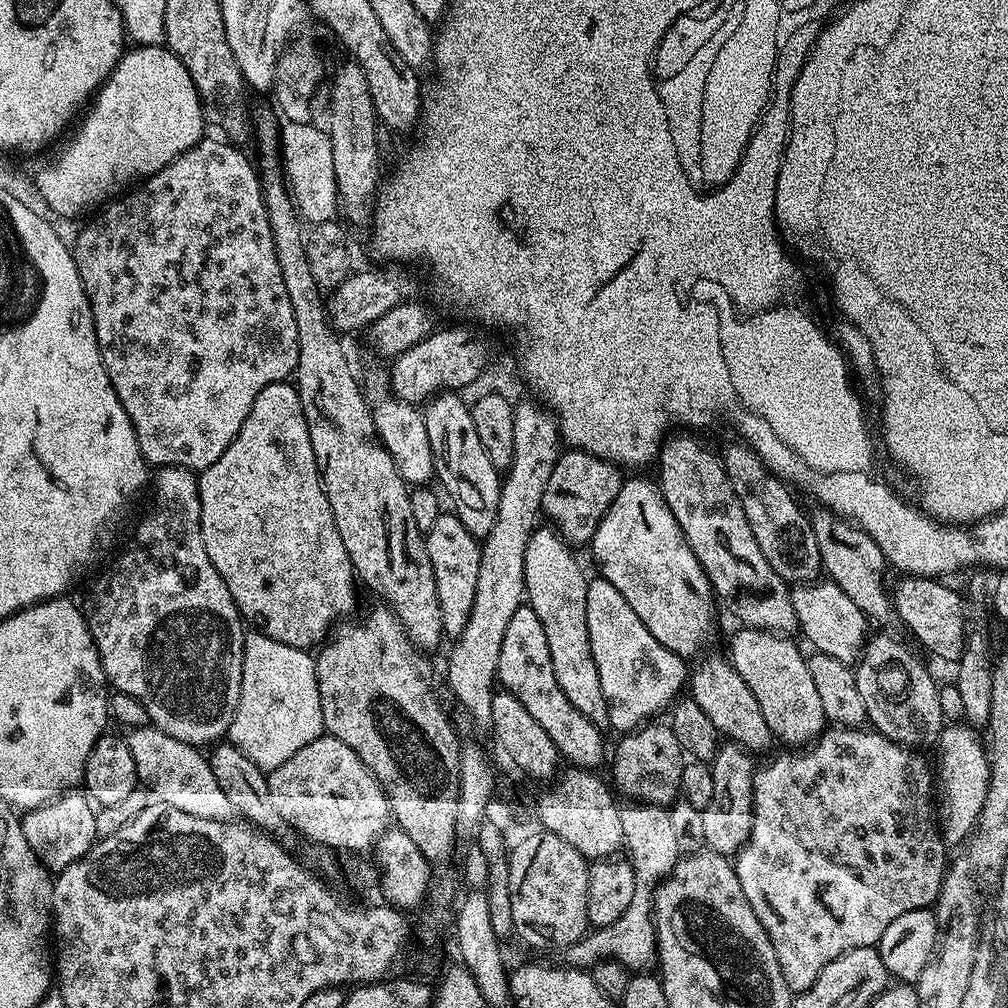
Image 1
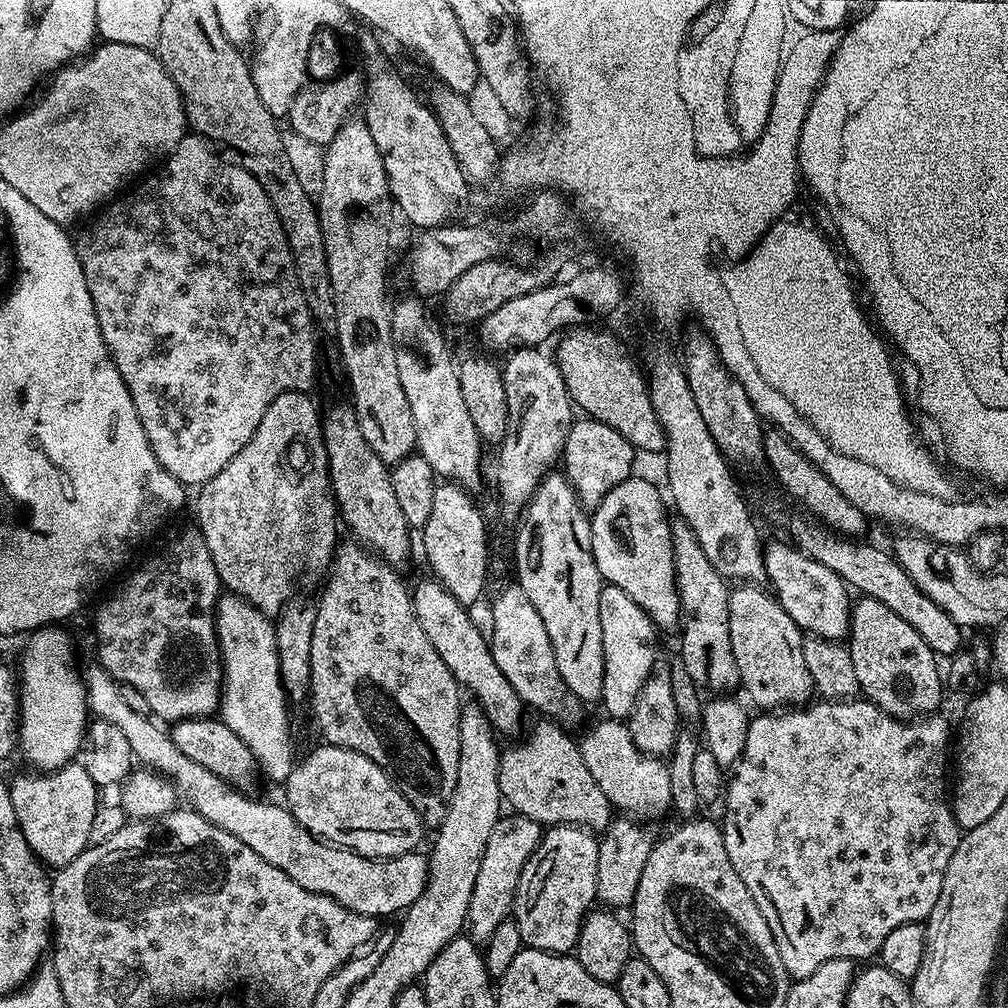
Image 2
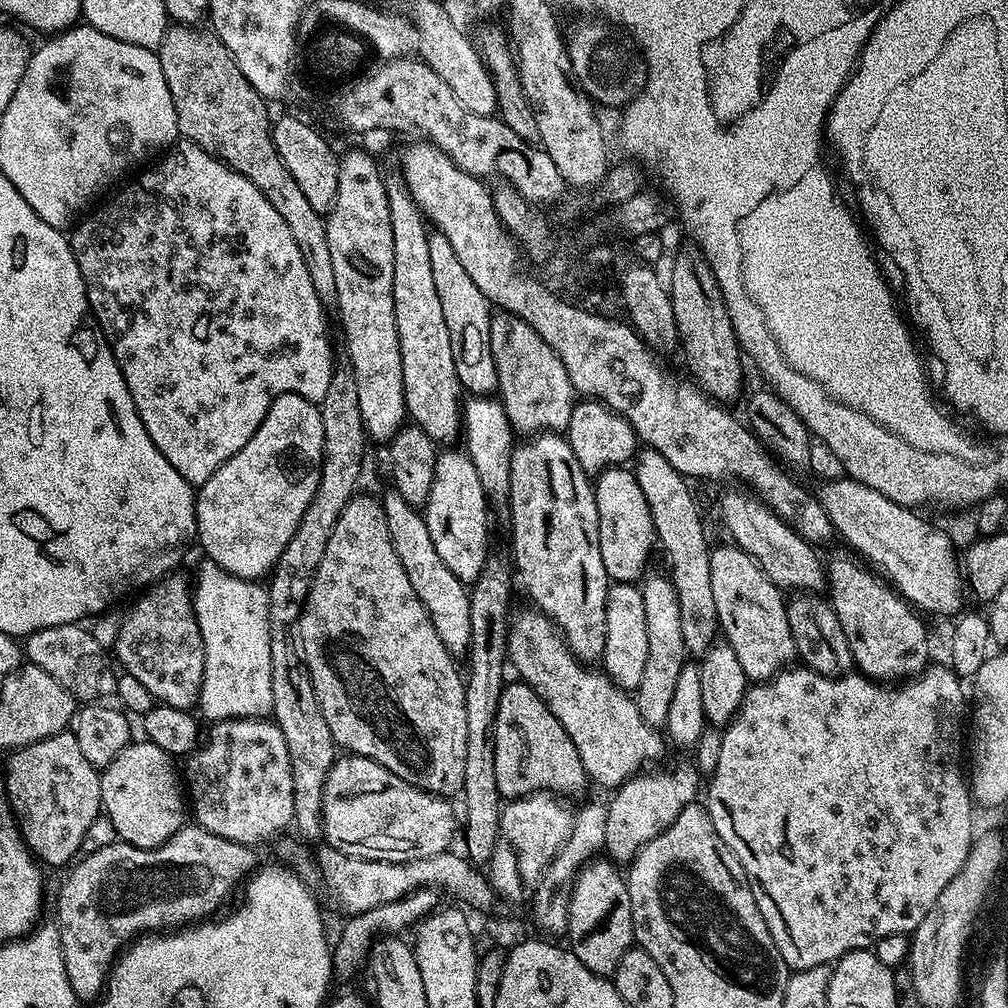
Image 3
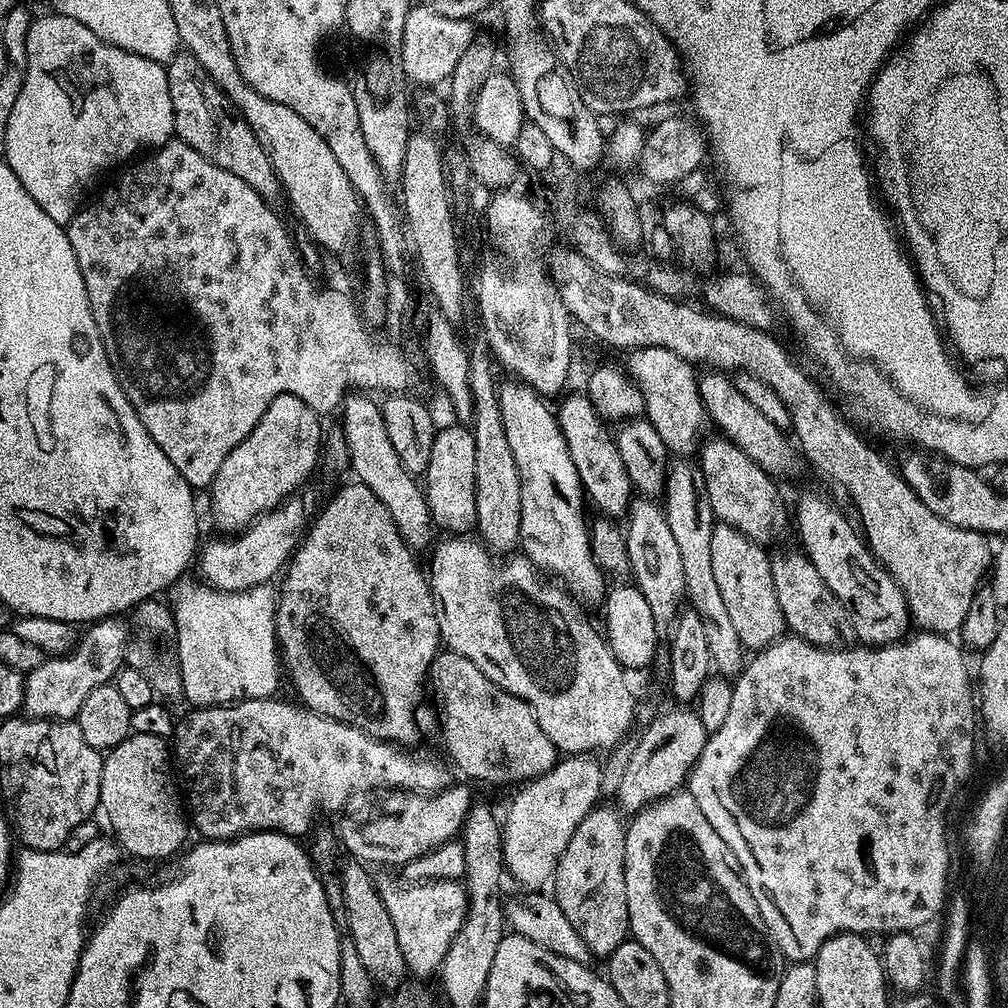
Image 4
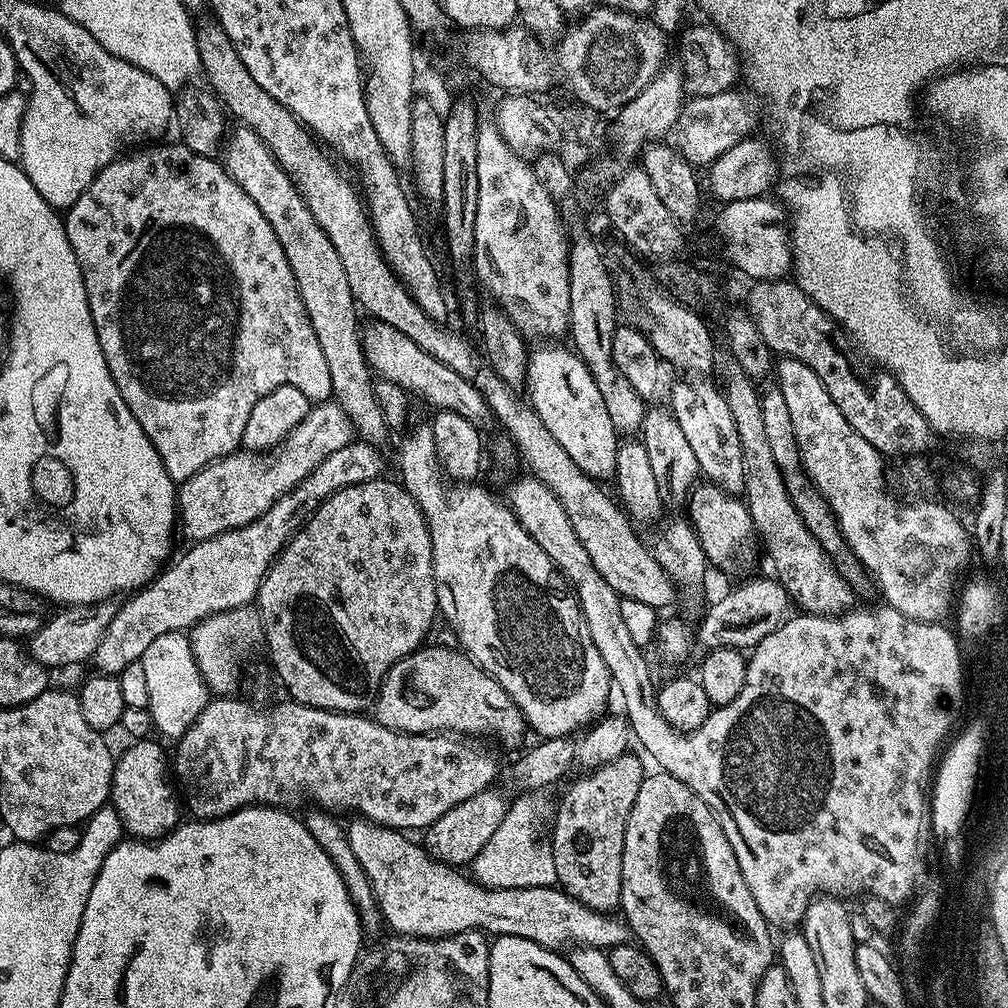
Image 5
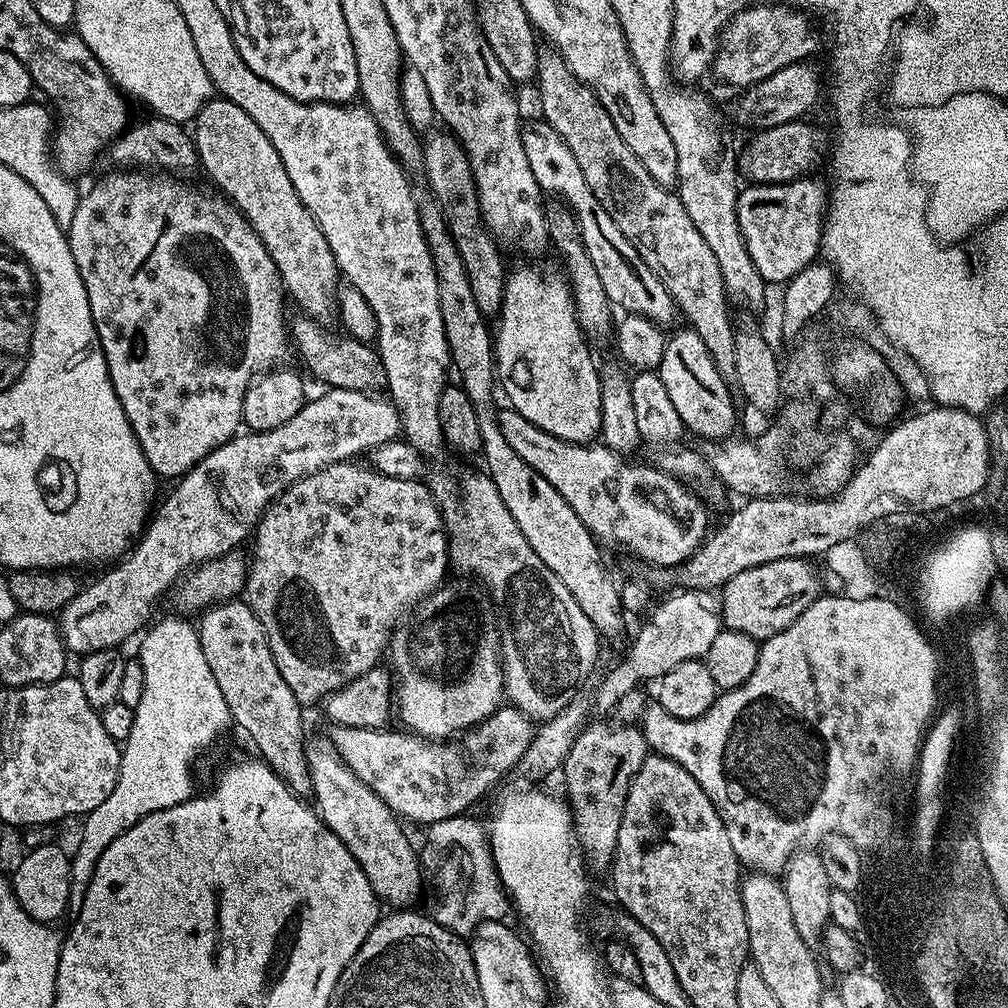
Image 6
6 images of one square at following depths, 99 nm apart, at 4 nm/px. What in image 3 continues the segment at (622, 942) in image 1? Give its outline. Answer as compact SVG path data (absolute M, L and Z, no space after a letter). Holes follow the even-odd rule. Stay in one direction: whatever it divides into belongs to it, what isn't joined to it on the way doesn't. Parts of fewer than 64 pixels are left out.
M539 610L520 612L511 617L508 625L507 663L516 667L516 672L523 683L530 687L546 702L550 714L562 722L562 730L570 734L570 742L574 742L574 750L578 750L578 758L582 758L582 766L586 770L589 781L593 785L601 784L607 790L615 790L625 784L632 776L637 775L645 767L644 760L656 762L666 748L666 740L657 729L650 727L638 714L635 699L625 689L619 688L603 671L589 666L574 655L568 643L560 634L560 629L552 623L552 619Z

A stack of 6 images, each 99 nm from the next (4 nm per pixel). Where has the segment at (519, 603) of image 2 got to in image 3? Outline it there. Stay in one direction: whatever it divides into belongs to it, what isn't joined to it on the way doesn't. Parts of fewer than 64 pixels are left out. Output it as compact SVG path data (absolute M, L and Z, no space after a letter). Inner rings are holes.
M469 395L462 404L462 441L468 456L474 462L474 470L478 470L478 479L482 482L482 490L488 493L488 503L501 514L508 511L508 495L510 494L510 458L514 447L512 424L504 412L499 399L492 396Z

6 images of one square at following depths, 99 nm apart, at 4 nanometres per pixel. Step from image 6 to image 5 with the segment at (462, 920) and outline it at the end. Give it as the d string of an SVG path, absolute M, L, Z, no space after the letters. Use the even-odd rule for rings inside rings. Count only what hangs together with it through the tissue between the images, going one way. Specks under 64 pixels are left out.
M527 789L516 794L516 798L512 798L511 802L508 805L507 814L505 814L502 823L498 826L498 829L494 831L494 835L484 844L482 850L475 856L474 860L470 864L470 869L473 870L472 873L473 879L477 883L483 885L485 888L498 888L498 889L510 889L510 888L533 888L534 886L548 886L553 887L557 882L557 867L553 862L553 850L551 845L544 845L543 850L538 850L538 840L547 839L548 829L551 829L555 821L555 807L554 804L551 804L548 794L543 789Z

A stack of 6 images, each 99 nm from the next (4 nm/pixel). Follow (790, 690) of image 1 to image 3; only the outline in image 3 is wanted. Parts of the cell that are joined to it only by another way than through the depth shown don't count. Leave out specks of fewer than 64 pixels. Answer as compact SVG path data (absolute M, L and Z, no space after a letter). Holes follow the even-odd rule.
M726 542L721 548L713 547L711 554L710 586L714 586L714 604L723 639L732 647L734 654L738 654L738 662L742 662L742 670L749 681L771 680L797 659L785 593L776 587L754 557L734 543Z

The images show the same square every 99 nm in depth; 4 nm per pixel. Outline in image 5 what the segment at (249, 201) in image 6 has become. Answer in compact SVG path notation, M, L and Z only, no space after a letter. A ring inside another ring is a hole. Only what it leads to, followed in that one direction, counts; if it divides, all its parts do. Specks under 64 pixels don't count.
M236 126L233 132L231 129L227 133L222 144L222 163L230 178L254 198L258 210L262 210L262 218L270 222L274 234L278 234L278 242L282 242L286 262L290 262L290 270L294 270L302 306L306 308L310 326L314 326L318 346L322 346L322 354L326 354L326 366L330 366L335 403L350 418L357 437L368 444L383 445L390 422L382 414L374 394L374 378L364 359L362 328L359 323L356 325L358 305L352 297L350 282L346 282L346 269L342 266L342 258L338 258L338 250L334 250L330 238L326 238L326 230L314 222L310 206L306 206L286 170L282 170L266 142L262 142L254 130Z

